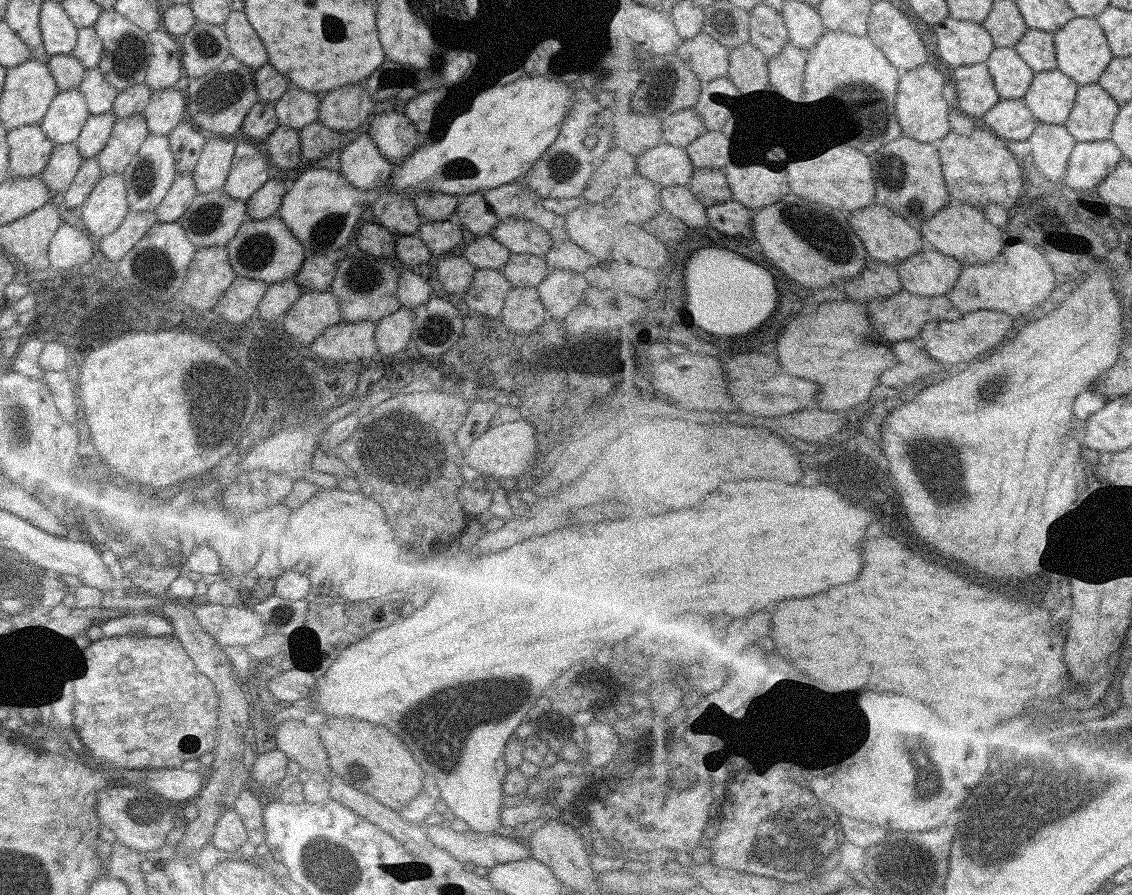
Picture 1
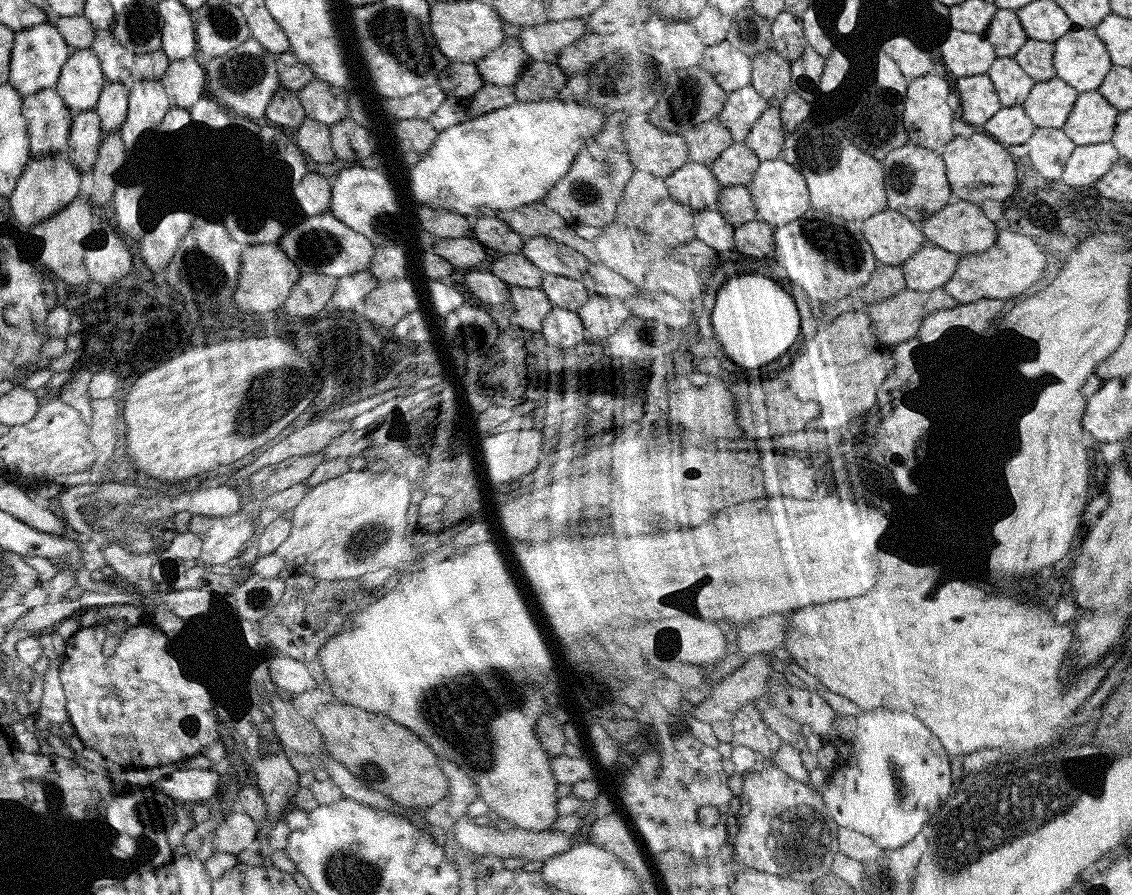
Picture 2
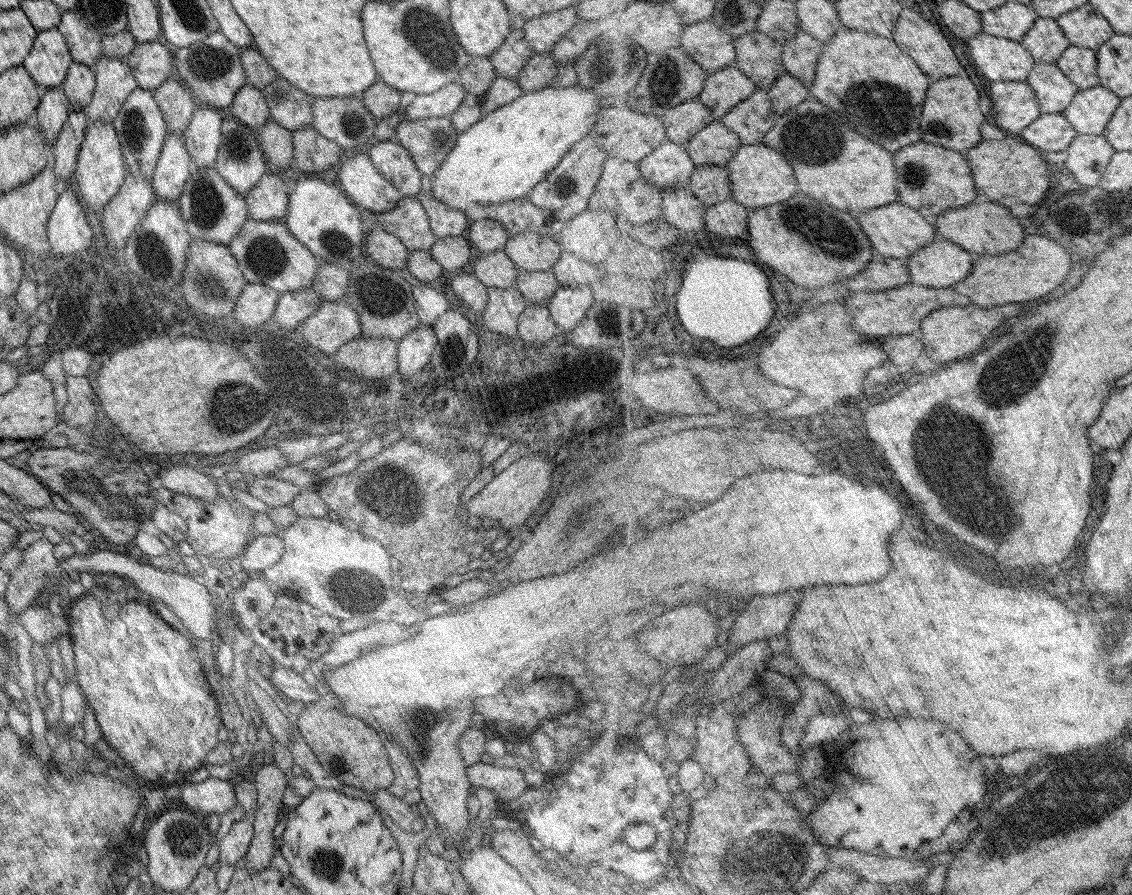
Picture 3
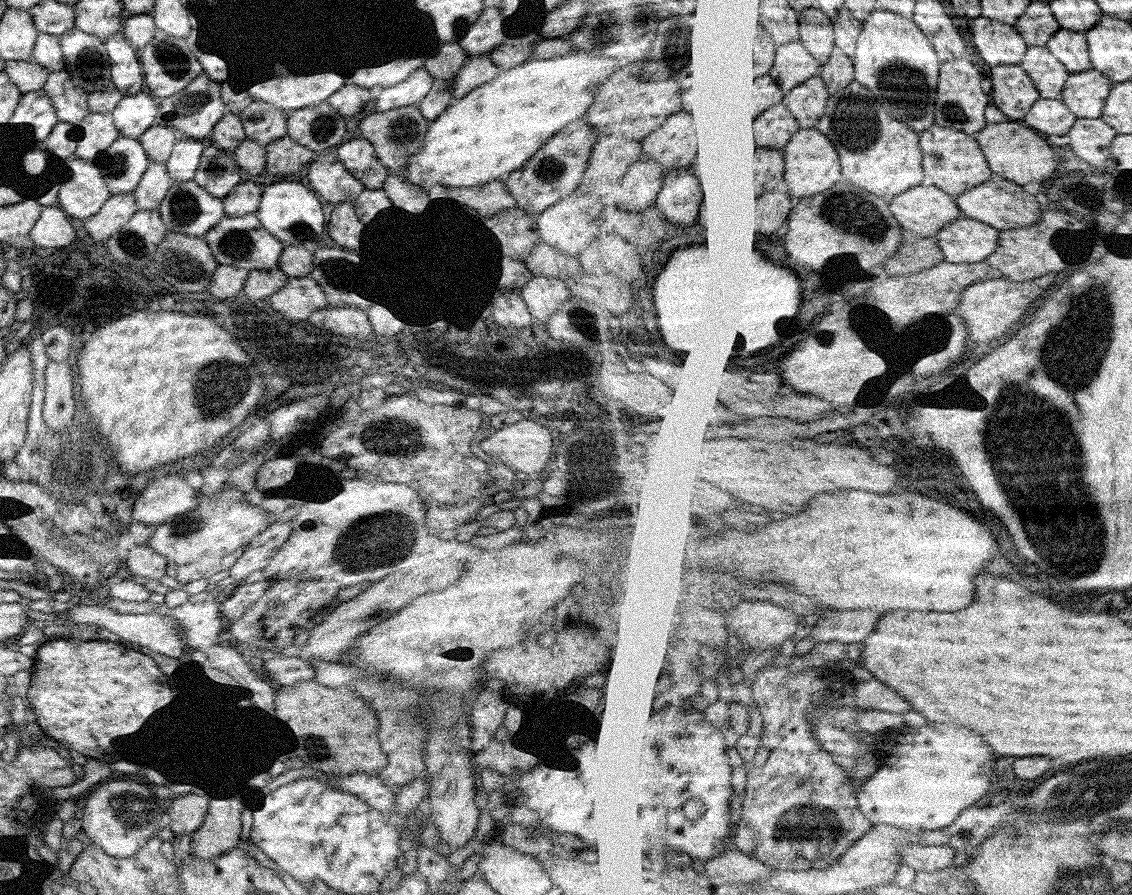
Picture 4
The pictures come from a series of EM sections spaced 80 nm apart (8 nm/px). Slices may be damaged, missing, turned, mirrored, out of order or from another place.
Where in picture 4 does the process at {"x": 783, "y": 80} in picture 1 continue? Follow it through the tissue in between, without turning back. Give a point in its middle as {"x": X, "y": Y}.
{"x": 848, "y": 29}

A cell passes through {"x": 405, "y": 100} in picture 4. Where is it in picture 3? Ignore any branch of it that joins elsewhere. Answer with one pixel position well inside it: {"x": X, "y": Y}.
{"x": 446, "y": 101}

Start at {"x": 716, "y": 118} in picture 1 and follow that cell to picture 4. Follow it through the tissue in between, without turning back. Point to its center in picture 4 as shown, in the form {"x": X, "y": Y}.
{"x": 793, "y": 65}

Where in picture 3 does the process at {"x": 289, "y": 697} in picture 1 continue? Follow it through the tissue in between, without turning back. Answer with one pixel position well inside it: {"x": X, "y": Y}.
{"x": 289, "y": 683}

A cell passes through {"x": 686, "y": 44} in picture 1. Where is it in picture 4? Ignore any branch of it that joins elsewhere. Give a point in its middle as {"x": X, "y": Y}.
{"x": 779, "y": 17}

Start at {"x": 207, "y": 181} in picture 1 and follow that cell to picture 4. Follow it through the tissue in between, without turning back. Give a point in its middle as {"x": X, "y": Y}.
{"x": 182, "y": 163}

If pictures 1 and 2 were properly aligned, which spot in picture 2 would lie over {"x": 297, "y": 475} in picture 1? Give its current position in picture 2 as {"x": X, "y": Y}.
{"x": 324, "y": 457}

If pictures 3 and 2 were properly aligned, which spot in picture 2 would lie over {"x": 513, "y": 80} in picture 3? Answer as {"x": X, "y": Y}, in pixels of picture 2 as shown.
{"x": 504, "y": 84}

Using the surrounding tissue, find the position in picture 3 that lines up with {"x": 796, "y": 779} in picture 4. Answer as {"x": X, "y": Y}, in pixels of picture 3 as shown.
{"x": 751, "y": 808}

